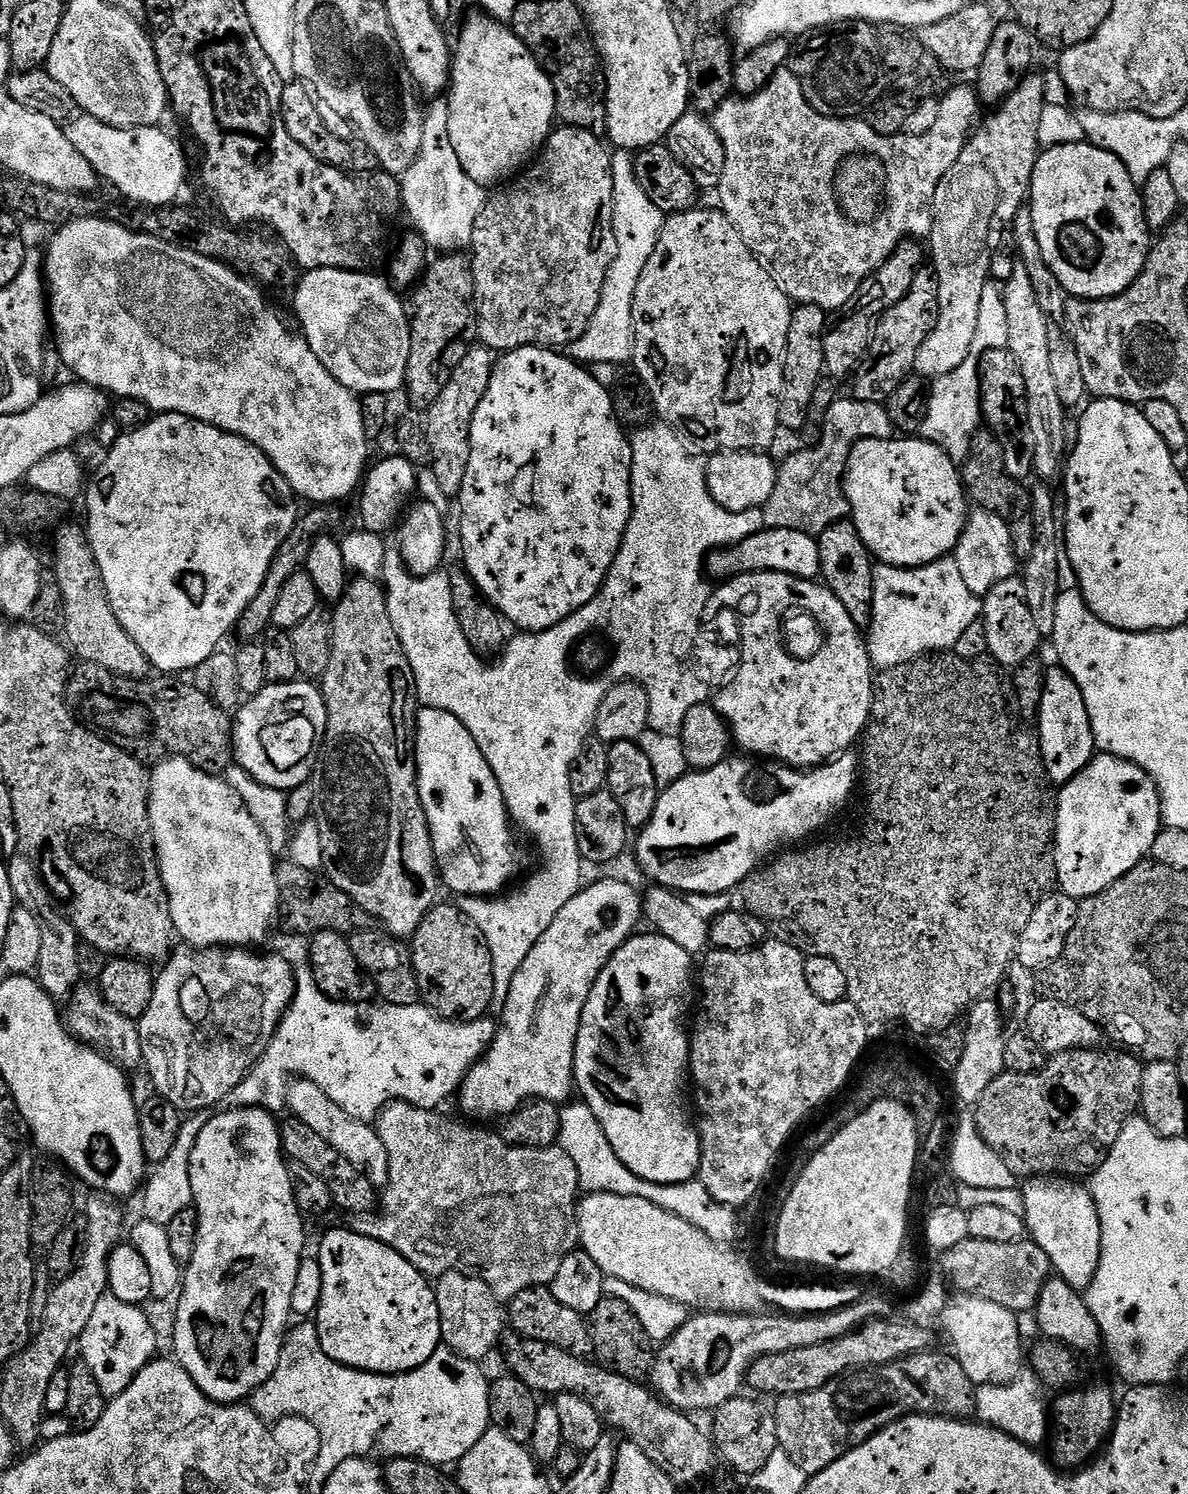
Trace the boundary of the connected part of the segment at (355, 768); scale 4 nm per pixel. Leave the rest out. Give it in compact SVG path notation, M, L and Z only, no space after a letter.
M356 578L348 584L344 595L335 601L336 613L330 616L330 647L328 650L328 665L326 674L322 678L322 691L326 702L326 714L328 725L324 735L324 743L320 745L318 753L318 779L315 781L316 804L314 819L321 828L322 867L323 875L331 880L338 890L342 890L350 899L355 901L360 908L368 913L369 917L381 920L383 931L389 936L397 938L411 938L415 936L418 926L424 920L424 916L437 903L436 884L438 888L438 869L436 856L432 852L432 835L428 829L428 819L424 813L424 807L420 801L420 791L416 785L416 761L410 751L410 728L404 725L404 707L408 704L408 692L410 696L411 666L407 656L403 652L402 642L395 632L395 626L390 620L387 610L387 598L385 586L376 578Z

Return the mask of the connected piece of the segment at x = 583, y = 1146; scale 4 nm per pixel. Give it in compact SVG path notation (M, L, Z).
M582 1100L572 1103L567 1103L560 1111L558 1146L564 1153L569 1154L578 1169L581 1189L588 1194L612 1193L619 1197L640 1197L663 1208L664 1202L656 1198L654 1190L668 1190L668 1184L646 1182L645 1179L638 1178L614 1153L609 1139L598 1134L601 1133L601 1123L588 1104Z

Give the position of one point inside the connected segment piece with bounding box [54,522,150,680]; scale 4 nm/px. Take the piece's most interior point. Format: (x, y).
(93, 630)

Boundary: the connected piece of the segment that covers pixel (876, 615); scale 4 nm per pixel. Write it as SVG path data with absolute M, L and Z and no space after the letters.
M955 559L935 560L921 568L893 568L891 564L877 563L873 570L872 623L868 634L868 653L877 669L893 668L915 660L918 656L940 654L952 650L956 643L982 616L981 597L975 596L966 586Z

